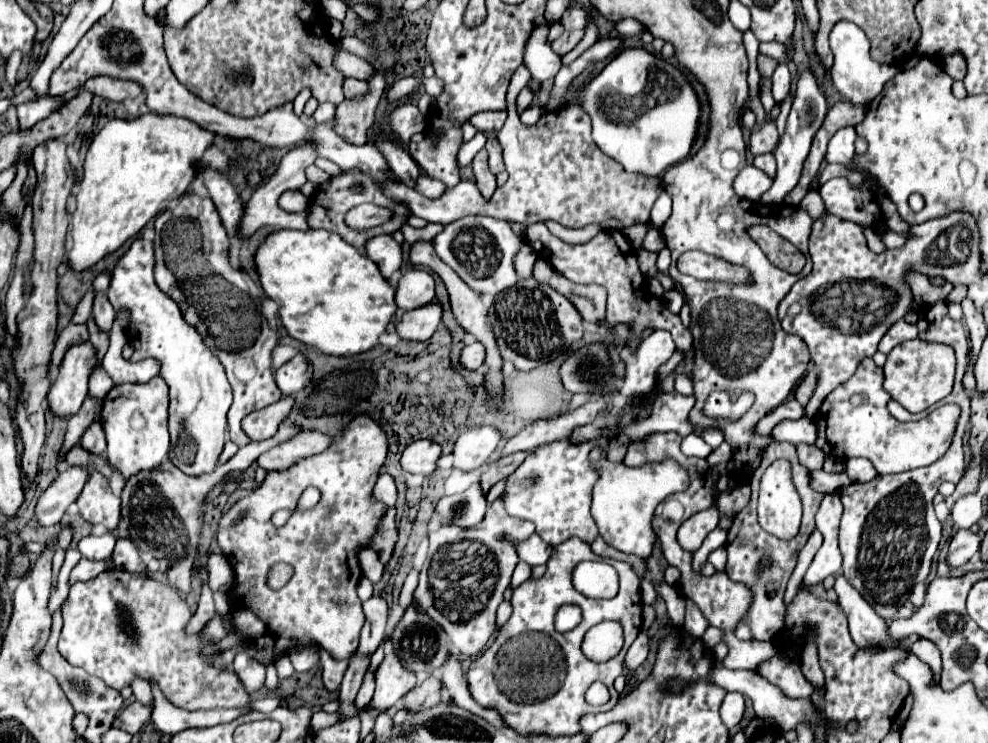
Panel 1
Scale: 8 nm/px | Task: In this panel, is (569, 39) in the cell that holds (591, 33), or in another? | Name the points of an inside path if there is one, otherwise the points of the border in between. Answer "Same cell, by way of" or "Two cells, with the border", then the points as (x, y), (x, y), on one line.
Two cells, with the border (562, 56), (565, 56), (567, 53), (570, 53), (577, 46), (577, 43), (579, 43), (579, 41), (583, 39), (584, 30)

